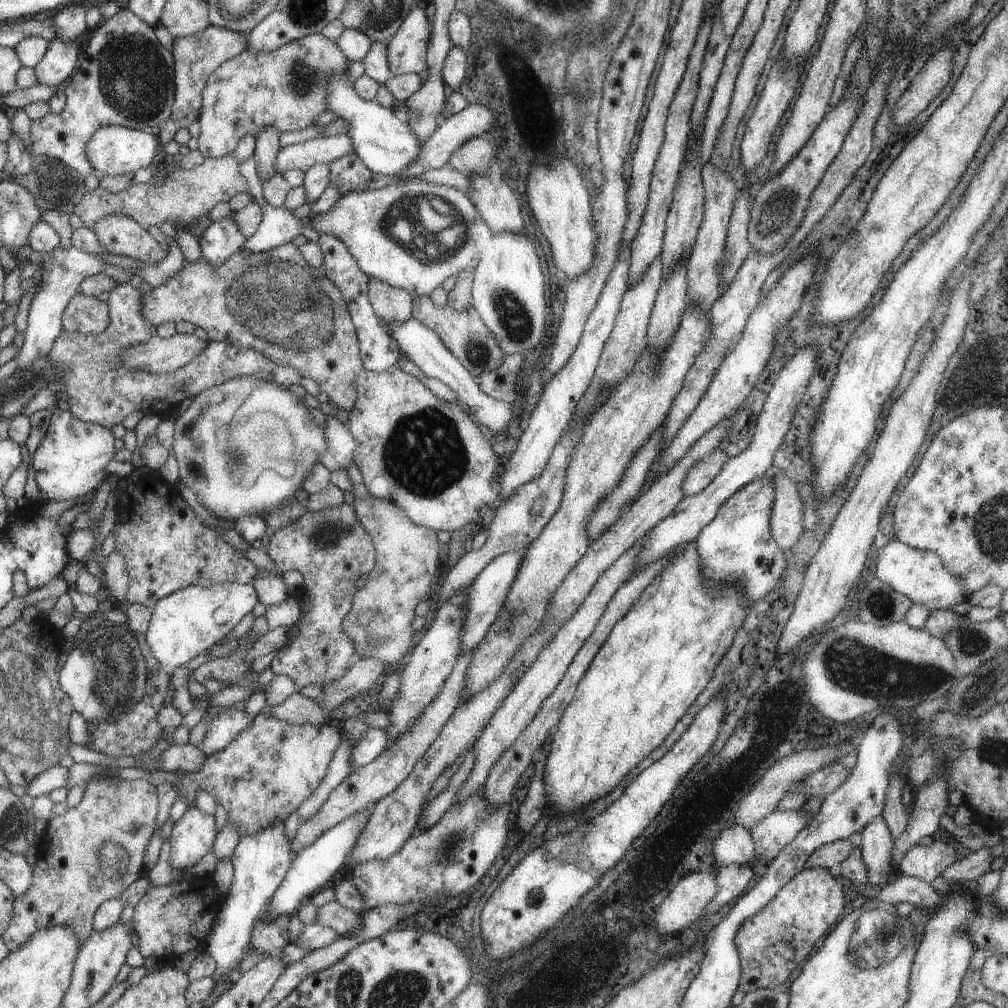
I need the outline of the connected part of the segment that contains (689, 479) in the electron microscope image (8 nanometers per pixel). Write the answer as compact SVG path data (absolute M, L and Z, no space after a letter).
M722 449L699 460L686 475L682 485L685 496L694 496L702 492L718 476L722 467L730 460L729 454Z

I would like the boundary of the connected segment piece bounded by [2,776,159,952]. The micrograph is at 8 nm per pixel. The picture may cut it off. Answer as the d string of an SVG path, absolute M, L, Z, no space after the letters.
M100 776L100 778L92 779L85 785L84 799L77 807L69 809L69 811L60 816L56 816L46 828L46 850L42 860L38 861L35 868L34 884L26 894L17 898L17 905L15 906L15 913L10 928L3 934L2 938L10 950L20 950L39 930L49 929L53 926L68 925L74 927L77 935L81 938L83 946L85 942L92 936L95 928L95 917L98 911L102 908L105 902L110 899L120 899L120 896L130 888L132 882L136 882L138 878L145 875L146 868L144 866L144 853L146 845L150 837L155 832L155 824L157 821L157 814L159 811L159 796L157 795L157 788L144 779L128 780L112 778L111 776Z

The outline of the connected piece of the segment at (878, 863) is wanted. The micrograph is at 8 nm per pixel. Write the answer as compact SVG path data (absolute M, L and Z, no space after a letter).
M882 816L873 818L862 830L861 851L867 870L867 883L870 885L885 885L891 874L896 874L897 867L893 862L893 836L887 822Z

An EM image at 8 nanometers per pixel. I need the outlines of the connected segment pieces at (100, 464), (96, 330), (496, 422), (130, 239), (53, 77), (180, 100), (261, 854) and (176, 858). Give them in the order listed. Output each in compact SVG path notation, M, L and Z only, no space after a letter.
M56 409L49 431L33 455L36 480L44 498L60 501L93 495L109 478L106 468L116 458L116 439L113 429L86 422L71 409Z
M79 293L66 309L64 330L99 335L110 328L111 322L109 301Z
M412 316L401 323L390 323L386 328L399 342L401 354L408 357L411 361L414 361L414 364L419 366L427 377L436 377L444 382L446 386L449 386L457 394L458 402L464 403L464 405L470 409L470 412L474 413L474 418L477 418L478 422L488 426L494 434L499 434L503 432L504 429L509 430L510 420L512 420L511 404L499 401L482 392L477 376L469 371L460 360L450 352L450 349L442 342L437 331L427 327Z
M123 214L102 218L94 230L101 244L112 254L123 254L152 265L164 260L168 254L145 227Z
M56 37L50 45L48 54L35 68L40 83L53 87L64 84L80 66L80 41L67 41L62 37Z
M208 25L201 33L178 37L173 40L174 58L177 62L176 100L173 102L172 116L158 130L158 138L162 146L174 140L174 135L180 128L189 127L198 121L201 106L204 104L204 90L213 70L223 62L237 57L249 46L249 36L245 33L231 31L227 28Z
M274 821L265 829L260 829L255 835L242 835L231 856L233 878L230 890L226 895L225 904L220 914L217 914L214 930L209 934L205 948L206 952L217 962L212 976L215 982L230 975L231 971L248 952L252 940L253 926L264 914L273 894L285 880L292 862L291 840L284 836L284 821Z
M188 807L173 826L169 864L178 870L197 864L210 852L217 838L214 815L204 814L200 808Z

